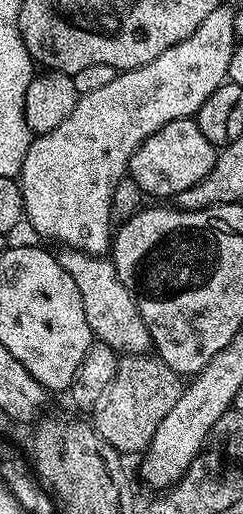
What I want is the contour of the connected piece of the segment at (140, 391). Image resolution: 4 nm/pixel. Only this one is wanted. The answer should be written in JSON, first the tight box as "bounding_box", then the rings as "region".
{"bounding_box":[93,351,184,455],"region":[[[147,351],[120,356],[117,375],[113,375],[109,391],[101,395],[93,410],[93,424],[99,432],[99,438],[113,446],[121,455],[142,454],[153,439],[161,419],[165,419],[165,415],[173,411],[173,403],[181,399],[184,388],[184,378],[174,373],[159,356]]]}

